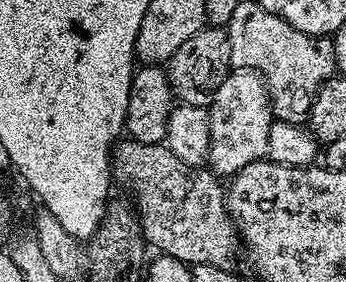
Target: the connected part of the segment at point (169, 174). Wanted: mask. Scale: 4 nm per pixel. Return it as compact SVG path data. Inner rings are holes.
M120 140L112 151L112 176L117 183L120 181L132 193L130 198L140 219L144 241L149 247L157 246L160 254L169 254L178 261L189 264L205 262L215 266L228 266L235 260L236 250L238 254L242 246L240 235L236 232L235 222L228 215L225 187L211 169L195 170L187 166L164 144L143 146L141 142Z

